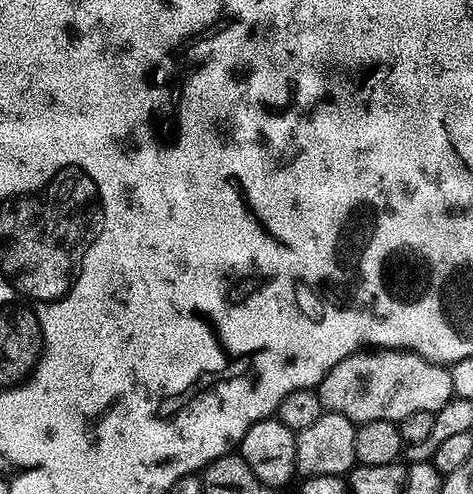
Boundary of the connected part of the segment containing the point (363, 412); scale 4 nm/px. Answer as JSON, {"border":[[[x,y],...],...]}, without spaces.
{"border":[[[375,349],[360,351],[341,359],[317,392],[324,410],[340,413],[351,421],[394,421],[398,423],[413,411],[436,413],[453,396],[453,379],[448,366],[430,361],[409,349]]]}

